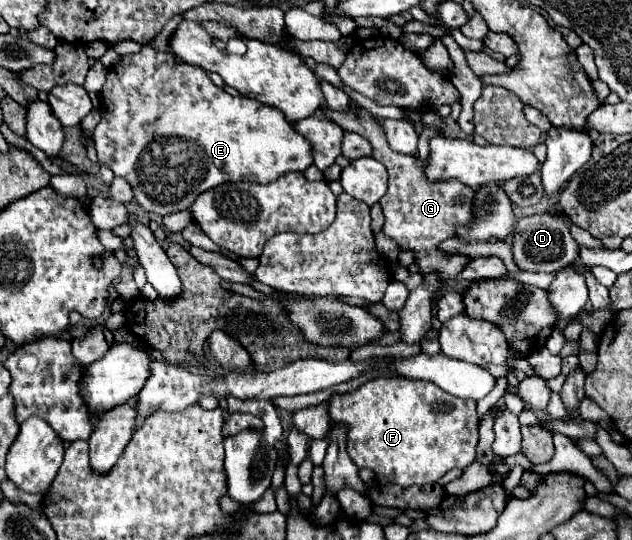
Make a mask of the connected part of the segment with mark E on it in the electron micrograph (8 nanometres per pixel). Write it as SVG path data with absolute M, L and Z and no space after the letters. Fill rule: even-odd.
M151 44L143 46L137 54L125 54L117 60L117 64L113 64L107 72L107 80L105 86L101 90L103 94L103 108L101 108L101 122L97 124L95 132L93 132L93 140L97 146L97 160L101 166L107 166L115 172L115 176L125 178L129 184L133 184L133 192L135 198L139 200L139 204L147 210L147 212L155 212L159 216L167 216L179 210L187 210L193 202L195 196L199 196L199 192L205 192L207 188L215 188L217 184L225 184L225 182L259 182L259 184L269 184L275 182L281 174L287 172L297 172L297 170L307 170L313 164L313 154L311 154L311 142L307 142L303 136L299 136L299 132L293 128L293 124L289 124L283 116L283 112L259 104L257 100L251 100L247 96L231 96L225 90L217 88L211 78L207 76L207 72L199 66L191 66L185 64L181 60L177 60L175 54L171 52L159 52L155 50Z

